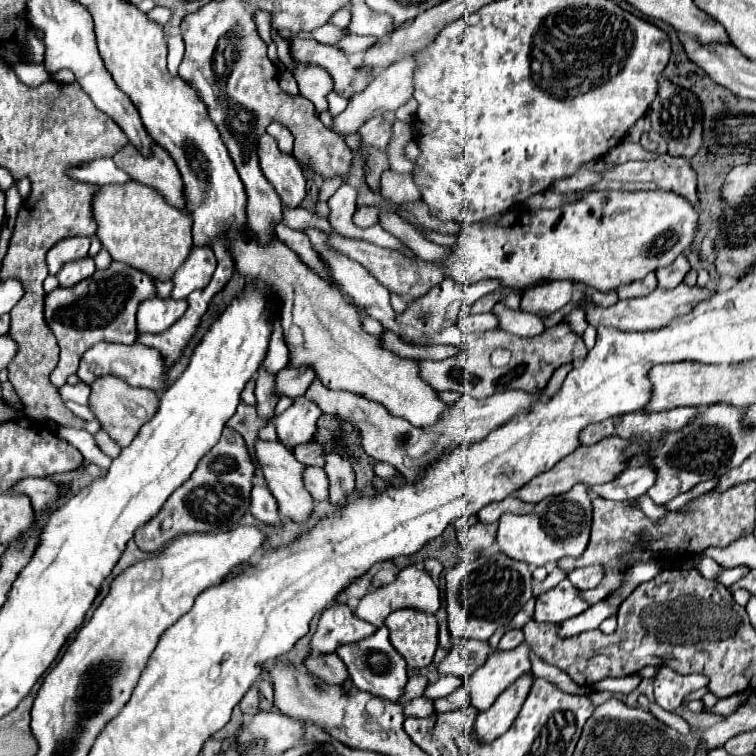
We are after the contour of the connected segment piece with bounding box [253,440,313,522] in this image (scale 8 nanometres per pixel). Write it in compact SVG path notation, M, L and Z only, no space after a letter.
M257 440L255 442L255 456L253 462L261 468L267 488L271 490L271 494L275 496L277 504L279 504L279 512L285 518L291 518L295 522L301 522L309 516L309 512L313 510L313 498L311 494L303 488L303 464L293 456L291 450L287 450L285 446L281 446L279 442L265 442L265 440Z

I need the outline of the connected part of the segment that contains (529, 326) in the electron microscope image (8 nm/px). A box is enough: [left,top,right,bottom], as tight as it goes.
[493,304,545,336]

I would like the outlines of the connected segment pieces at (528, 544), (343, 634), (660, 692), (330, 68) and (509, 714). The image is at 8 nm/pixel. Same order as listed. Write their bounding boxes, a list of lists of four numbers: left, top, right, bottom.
[[497,484,591,566],[309,604,375,654],[653,666,709,710],[289,38,371,100],[475,676,533,742]]

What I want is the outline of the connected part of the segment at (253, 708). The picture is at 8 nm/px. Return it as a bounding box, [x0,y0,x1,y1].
[239,688,259,714]

